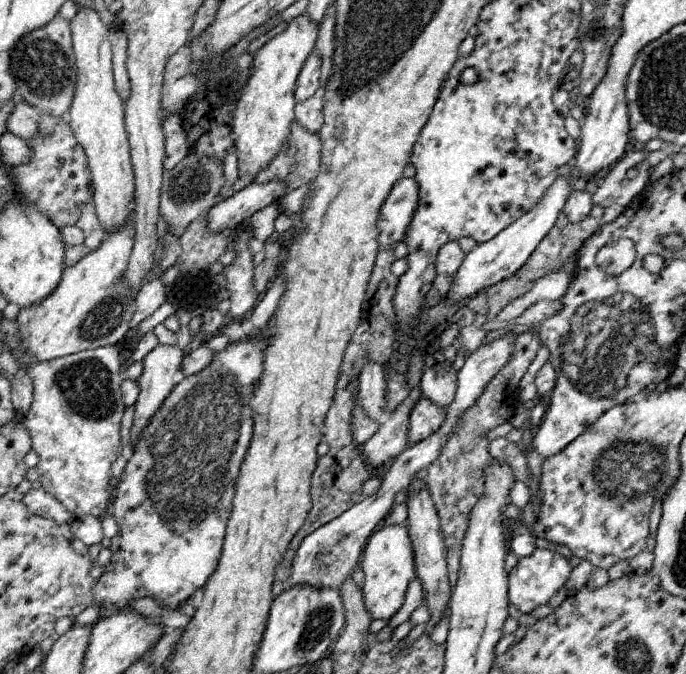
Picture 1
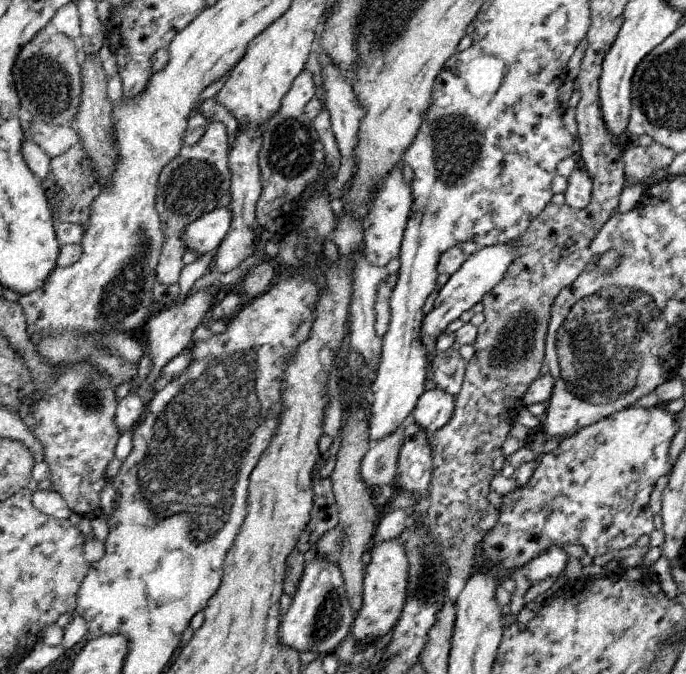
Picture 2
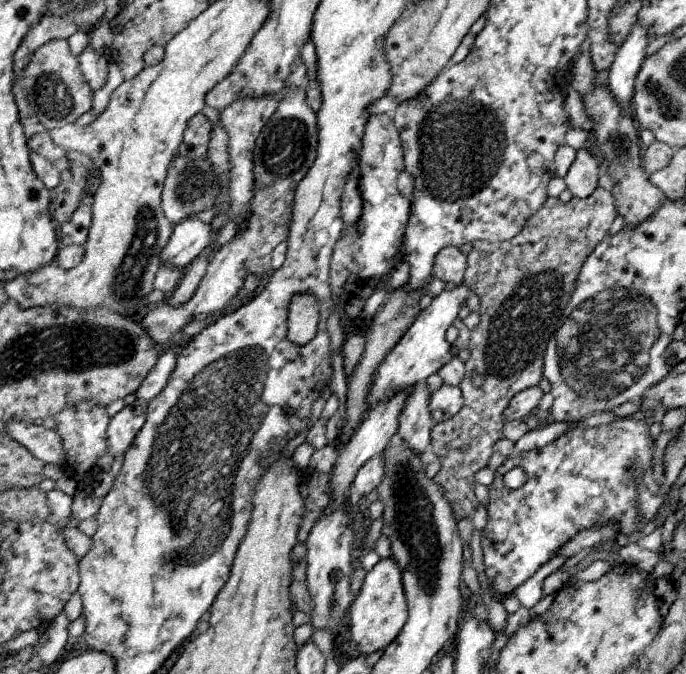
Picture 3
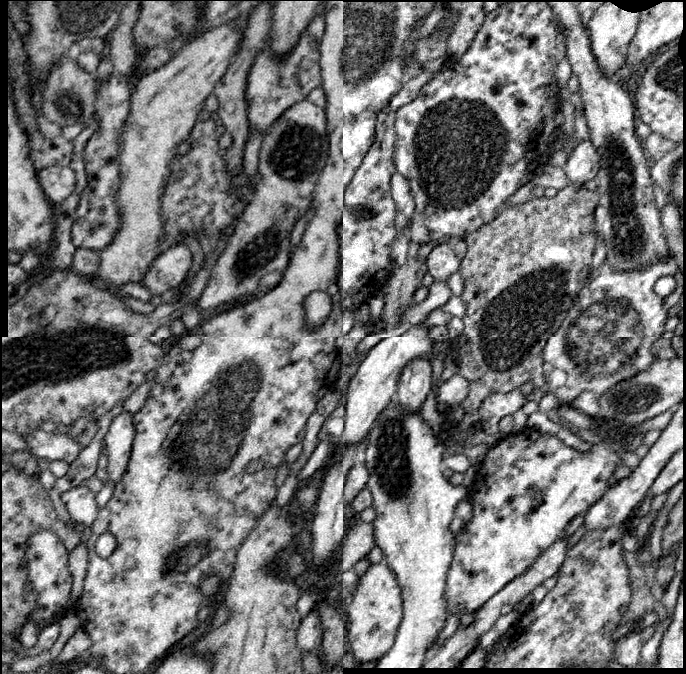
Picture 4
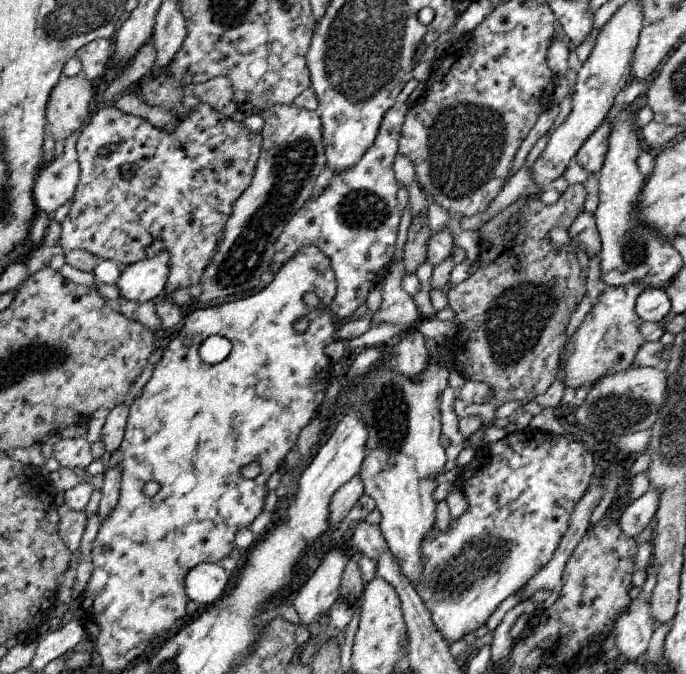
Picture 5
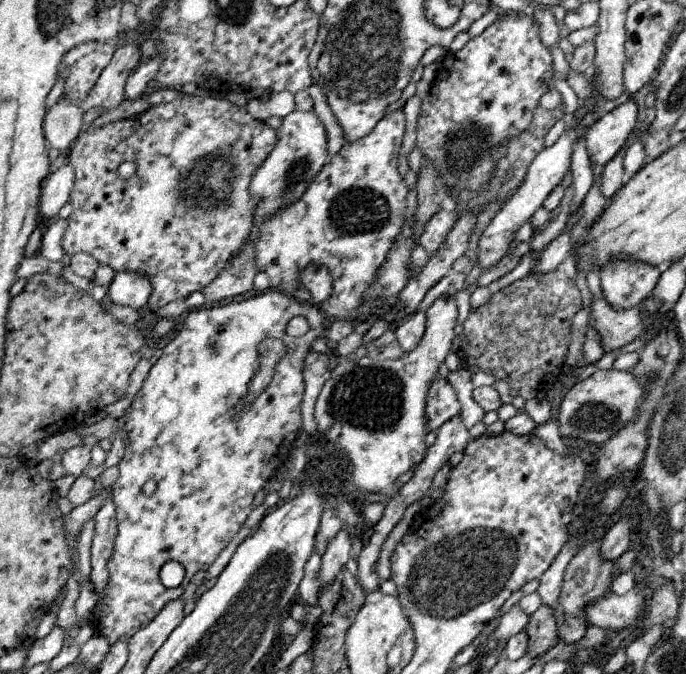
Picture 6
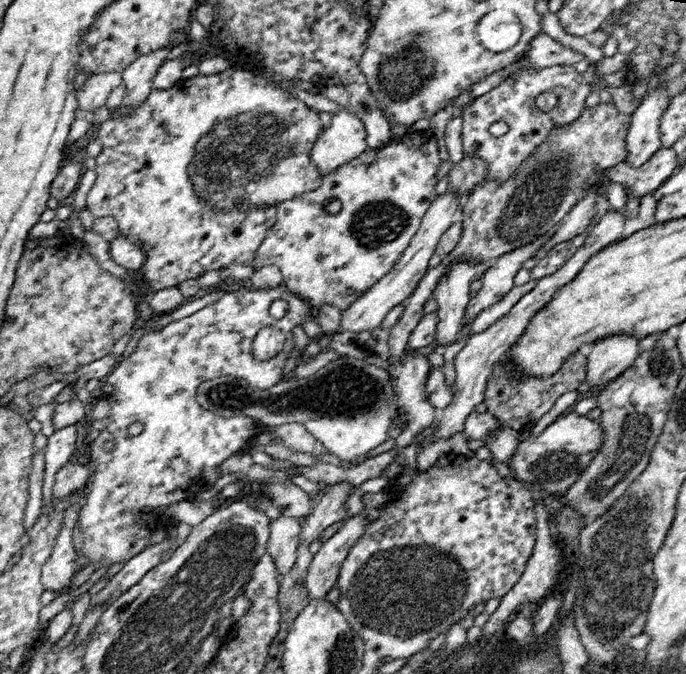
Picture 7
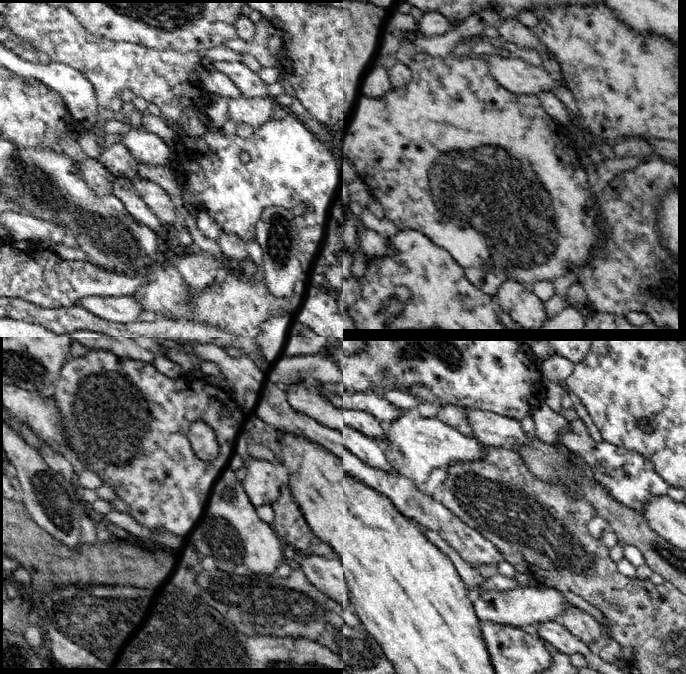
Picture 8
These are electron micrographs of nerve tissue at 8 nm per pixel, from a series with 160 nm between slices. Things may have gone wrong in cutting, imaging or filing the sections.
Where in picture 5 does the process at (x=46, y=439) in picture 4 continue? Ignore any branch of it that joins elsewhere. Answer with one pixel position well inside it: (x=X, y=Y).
(x=74, y=453)

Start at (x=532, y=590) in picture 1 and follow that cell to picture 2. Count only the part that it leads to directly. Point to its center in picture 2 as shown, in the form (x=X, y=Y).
(x=550, y=564)

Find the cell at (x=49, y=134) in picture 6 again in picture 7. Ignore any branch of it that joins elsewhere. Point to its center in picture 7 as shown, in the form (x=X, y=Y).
(x=95, y=92)

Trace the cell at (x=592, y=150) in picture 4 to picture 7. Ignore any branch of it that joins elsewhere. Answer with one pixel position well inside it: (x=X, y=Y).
(x=651, y=175)

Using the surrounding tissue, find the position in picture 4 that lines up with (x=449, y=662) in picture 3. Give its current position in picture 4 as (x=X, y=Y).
(x=445, y=656)

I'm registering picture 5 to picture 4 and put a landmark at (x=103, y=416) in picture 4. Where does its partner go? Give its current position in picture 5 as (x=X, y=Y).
(x=102, y=416)

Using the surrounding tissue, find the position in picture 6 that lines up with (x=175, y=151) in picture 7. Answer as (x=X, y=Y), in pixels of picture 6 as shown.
(x=145, y=183)

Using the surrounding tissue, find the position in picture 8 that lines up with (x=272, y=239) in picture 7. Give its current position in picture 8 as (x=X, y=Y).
(x=416, y=242)

